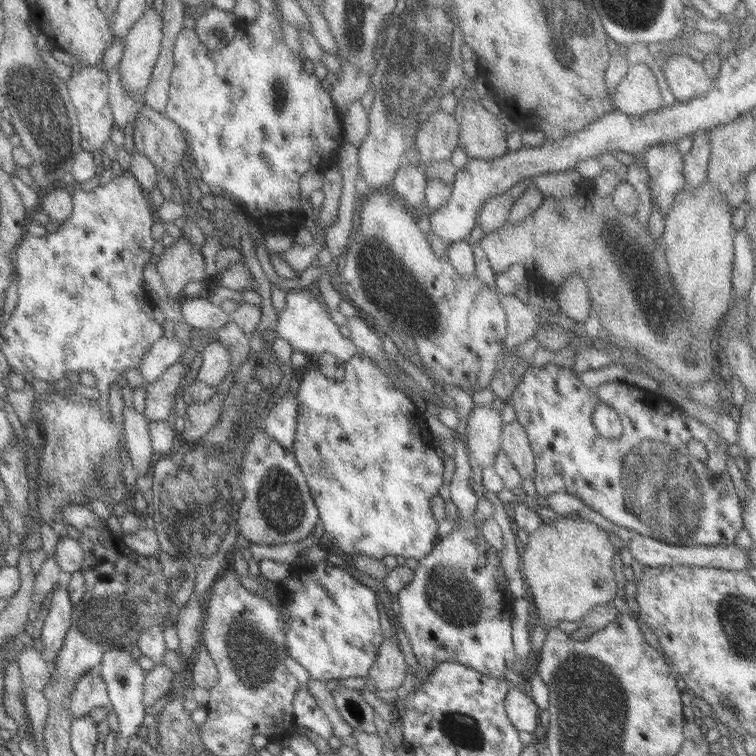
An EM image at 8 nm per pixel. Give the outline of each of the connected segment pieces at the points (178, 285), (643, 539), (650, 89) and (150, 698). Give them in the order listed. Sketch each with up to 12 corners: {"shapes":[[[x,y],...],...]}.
{"shapes":[[[184,236],[155,262],[166,298],[202,281],[201,246]],[[634,535],[633,560],[649,568],[671,565],[746,571],[748,550],[669,545]],[[628,67],[611,97],[614,108],[641,116],[663,106],[655,76]],[[159,664],[144,673],[142,705],[147,712],[168,696],[177,677]]]}

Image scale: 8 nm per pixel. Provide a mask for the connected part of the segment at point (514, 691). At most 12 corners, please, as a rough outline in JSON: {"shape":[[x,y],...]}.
{"shape":[[511,687],[504,698],[507,720],[519,732],[537,728],[538,708]]}

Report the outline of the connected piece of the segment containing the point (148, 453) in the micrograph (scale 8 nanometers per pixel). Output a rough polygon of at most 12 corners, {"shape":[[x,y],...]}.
{"shape":[[124,408],[123,440],[138,476],[153,460],[147,420]]}

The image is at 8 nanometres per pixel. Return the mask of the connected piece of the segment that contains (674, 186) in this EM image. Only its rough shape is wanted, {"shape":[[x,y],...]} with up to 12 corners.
{"shape":[[673,144],[641,154],[648,190],[664,217],[684,188],[682,156]]}

